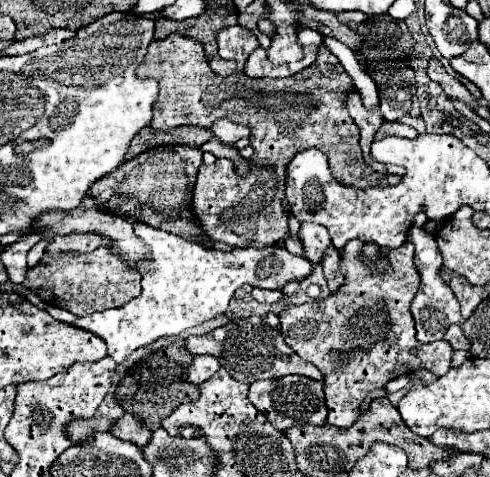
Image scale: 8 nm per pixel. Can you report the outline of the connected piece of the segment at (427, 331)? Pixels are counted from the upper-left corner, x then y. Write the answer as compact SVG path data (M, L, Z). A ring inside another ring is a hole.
M438 246L428 248L428 250L418 250L414 256L414 264L420 272L420 290L416 292L412 300L412 316L416 322L416 338L418 342L436 342L444 338L444 332L450 324L460 322L460 306L450 290L450 286L440 278L440 268L442 268L442 258L438 252Z

